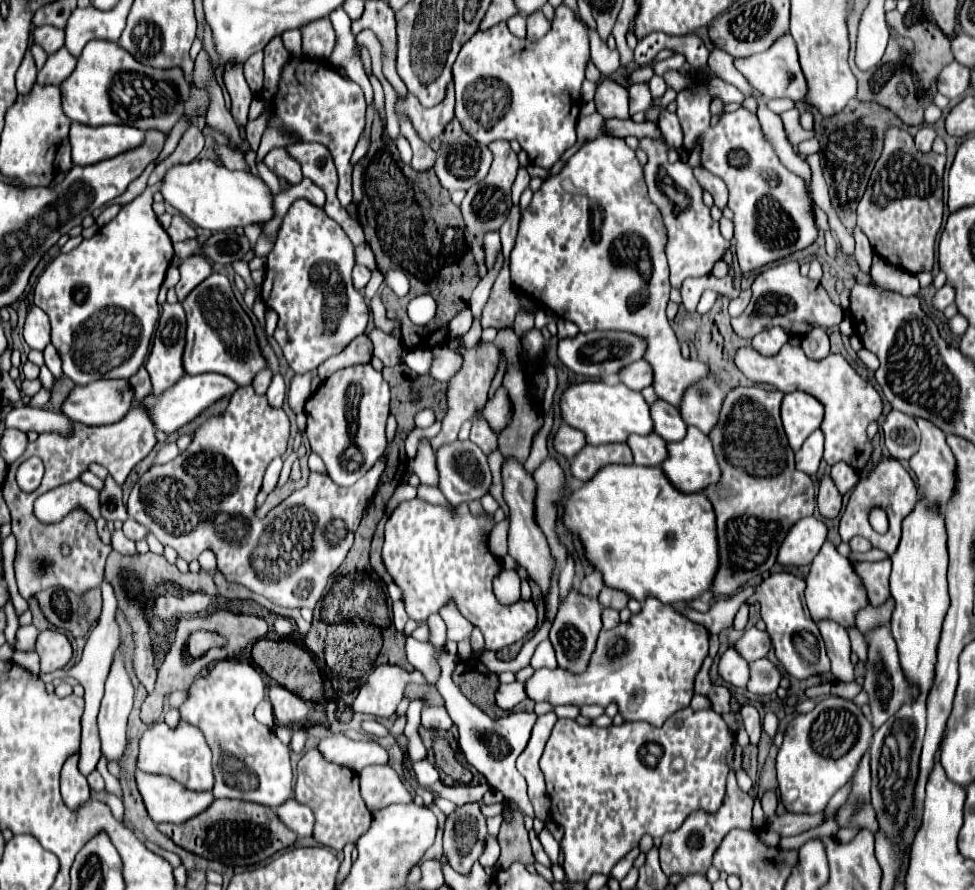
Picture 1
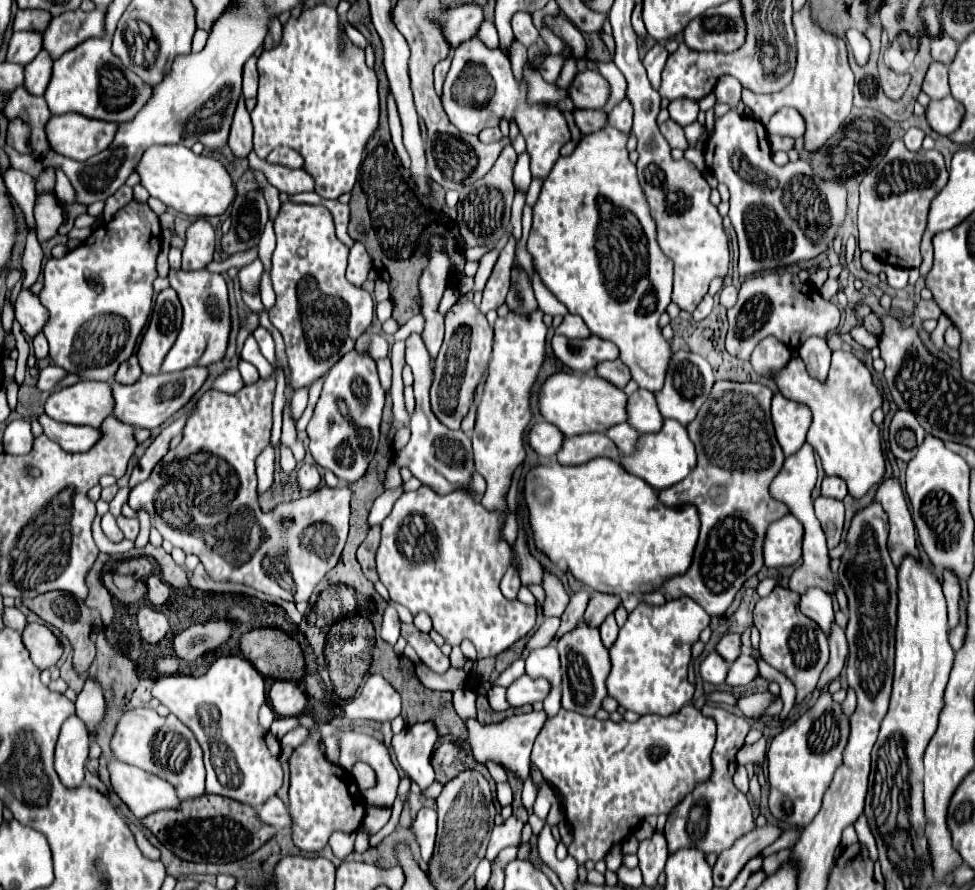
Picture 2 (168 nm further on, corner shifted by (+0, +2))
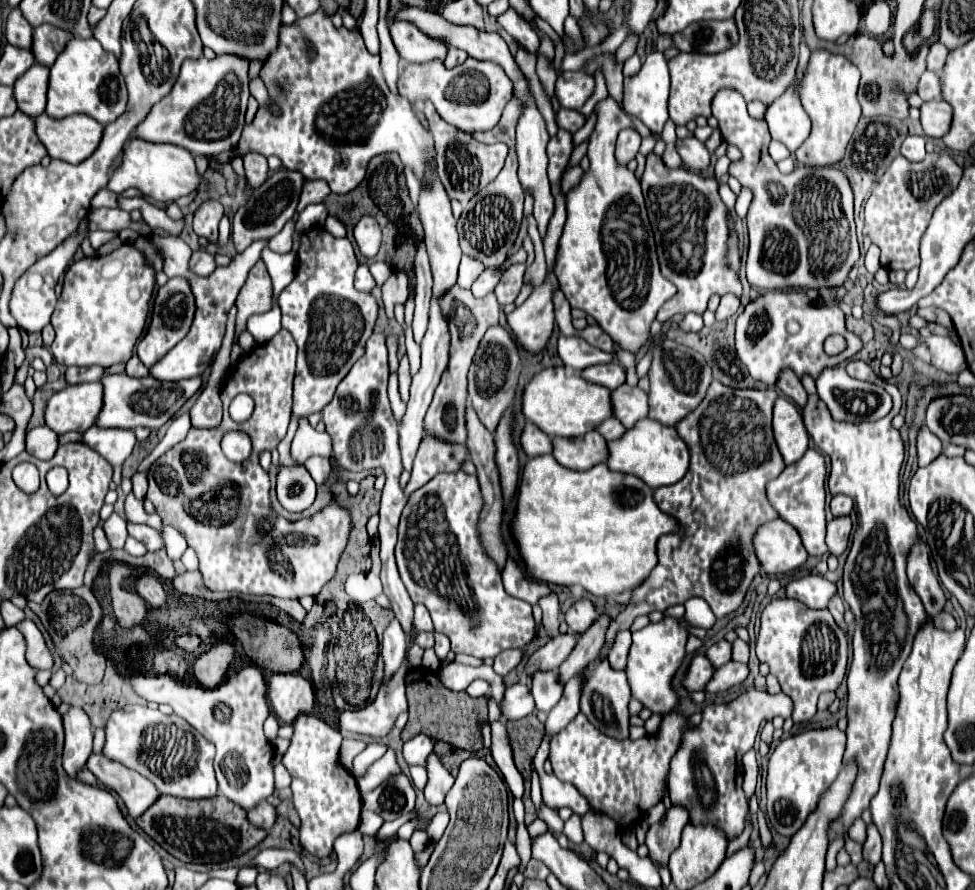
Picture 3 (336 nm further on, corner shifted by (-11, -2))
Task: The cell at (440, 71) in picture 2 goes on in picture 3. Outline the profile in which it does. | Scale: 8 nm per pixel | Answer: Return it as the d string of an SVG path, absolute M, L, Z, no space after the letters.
M450 48L444 64L446 64L446 68L454 68L456 64L463 63L466 58L468 58L468 54L465 51L458 48Z

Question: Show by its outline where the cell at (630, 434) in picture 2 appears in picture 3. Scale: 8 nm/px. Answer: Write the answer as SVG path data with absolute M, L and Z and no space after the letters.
M608 418L608 420L604 420L604 424L600 424L598 432L602 432L602 436L606 436L608 442L612 442L612 440L620 440L626 434L626 428L622 426L620 420Z

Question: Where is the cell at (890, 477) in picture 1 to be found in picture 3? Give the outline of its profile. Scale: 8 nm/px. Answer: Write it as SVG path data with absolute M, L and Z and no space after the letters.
M918 538L914 542L906 562L908 562L906 564L908 580L910 580L912 588L916 590L916 594L920 596L926 612L928 614L942 612L942 608L946 604L946 598L944 598L944 592L942 592L942 586L940 586L938 578L932 572L930 558L928 558L928 544L922 542L922 538Z

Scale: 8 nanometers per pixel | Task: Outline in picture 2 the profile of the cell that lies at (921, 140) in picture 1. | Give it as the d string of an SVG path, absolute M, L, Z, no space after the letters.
M909 128L909 130L905 132L905 136L903 136L903 142L905 142L905 146L907 146L911 152L917 152L917 150L921 148L923 138L925 138L925 134L923 134L919 128Z

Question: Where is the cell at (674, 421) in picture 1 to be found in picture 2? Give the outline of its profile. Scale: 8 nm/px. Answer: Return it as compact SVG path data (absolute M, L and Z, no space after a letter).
M635 390L627 398L627 424L637 432L659 432L663 424L663 416L659 416L659 408L655 408L655 396L649 390Z

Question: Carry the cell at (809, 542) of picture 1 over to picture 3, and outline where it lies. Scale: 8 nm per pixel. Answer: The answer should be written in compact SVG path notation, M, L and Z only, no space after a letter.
M780 518L758 528L754 536L754 546L766 574L792 572L800 568L808 558L798 530Z

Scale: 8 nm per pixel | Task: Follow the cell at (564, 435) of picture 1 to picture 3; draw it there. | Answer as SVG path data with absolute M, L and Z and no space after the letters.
M530 422L526 424L520 442L522 442L522 448L528 454L528 458L550 454L554 450L554 444L550 444L550 436L546 436L540 428L534 428L534 424L530 424Z

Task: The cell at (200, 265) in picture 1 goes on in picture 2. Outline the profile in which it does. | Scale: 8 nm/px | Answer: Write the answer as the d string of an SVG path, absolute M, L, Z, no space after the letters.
M207 218L195 220L187 228L187 244L183 248L183 268L201 270L213 260L215 250L215 230Z

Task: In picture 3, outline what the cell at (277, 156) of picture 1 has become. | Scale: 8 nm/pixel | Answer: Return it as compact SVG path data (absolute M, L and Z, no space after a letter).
M306 180L306 184L302 186L302 196L300 196L300 202L298 202L298 210L304 210L308 204L322 202L328 194L330 194L330 188L324 180Z

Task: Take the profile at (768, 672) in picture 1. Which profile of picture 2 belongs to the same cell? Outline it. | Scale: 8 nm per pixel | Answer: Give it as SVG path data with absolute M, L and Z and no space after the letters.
M741 654L741 656L729 666L725 684L729 684L729 686L747 686L755 676L757 676L757 662L755 662L751 656Z

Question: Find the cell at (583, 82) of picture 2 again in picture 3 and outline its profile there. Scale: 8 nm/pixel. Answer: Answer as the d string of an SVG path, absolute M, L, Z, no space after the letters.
M564 72L556 80L556 94L564 108L578 110L592 96L594 86L594 76L588 72Z

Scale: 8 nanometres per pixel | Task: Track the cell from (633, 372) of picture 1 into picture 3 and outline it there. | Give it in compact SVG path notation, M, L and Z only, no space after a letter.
M610 362L610 364L600 364L600 366L590 366L586 370L580 372L582 378L586 378L588 382L596 382L596 384L602 384L610 390L622 386L626 382L626 372L620 364L616 362Z

